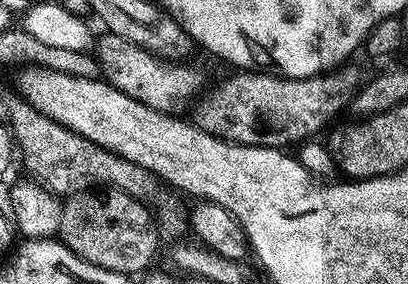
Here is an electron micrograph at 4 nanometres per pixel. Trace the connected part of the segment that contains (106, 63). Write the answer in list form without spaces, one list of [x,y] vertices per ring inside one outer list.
[[[104,35],[101,41],[99,38],[98,49],[99,45],[98,65],[108,84],[130,95],[130,99],[138,99],[138,103],[146,107],[154,107],[163,113],[184,115],[187,114],[188,108],[193,108],[197,100],[196,93],[205,92],[203,71],[187,65],[184,61],[176,61],[180,59],[165,59],[149,49],[143,49],[126,39],[111,35]]]

